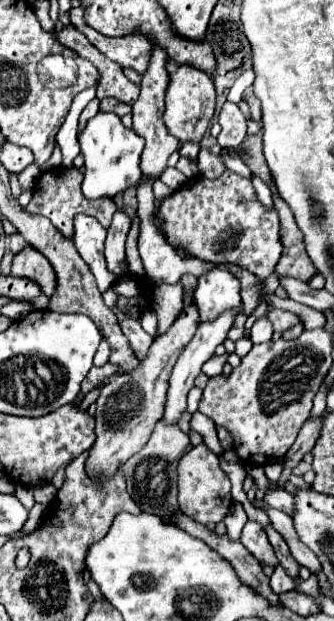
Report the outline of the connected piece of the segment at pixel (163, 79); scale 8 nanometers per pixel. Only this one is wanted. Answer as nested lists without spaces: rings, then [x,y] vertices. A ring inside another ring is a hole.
[[[153,43],[151,63],[149,63],[149,69],[143,73],[141,93],[139,93],[139,99],[133,103],[133,111],[131,111],[133,113],[133,131],[145,139],[145,149],[143,149],[143,155],[141,155],[141,173],[145,177],[151,177],[151,179],[161,177],[161,173],[167,167],[169,155],[181,147],[181,143],[167,131],[167,127],[163,123],[163,111],[165,111],[163,99],[165,99],[165,91],[167,91],[167,85],[169,85],[167,63],[169,63],[167,53],[161,47],[157,47],[157,43]]]

